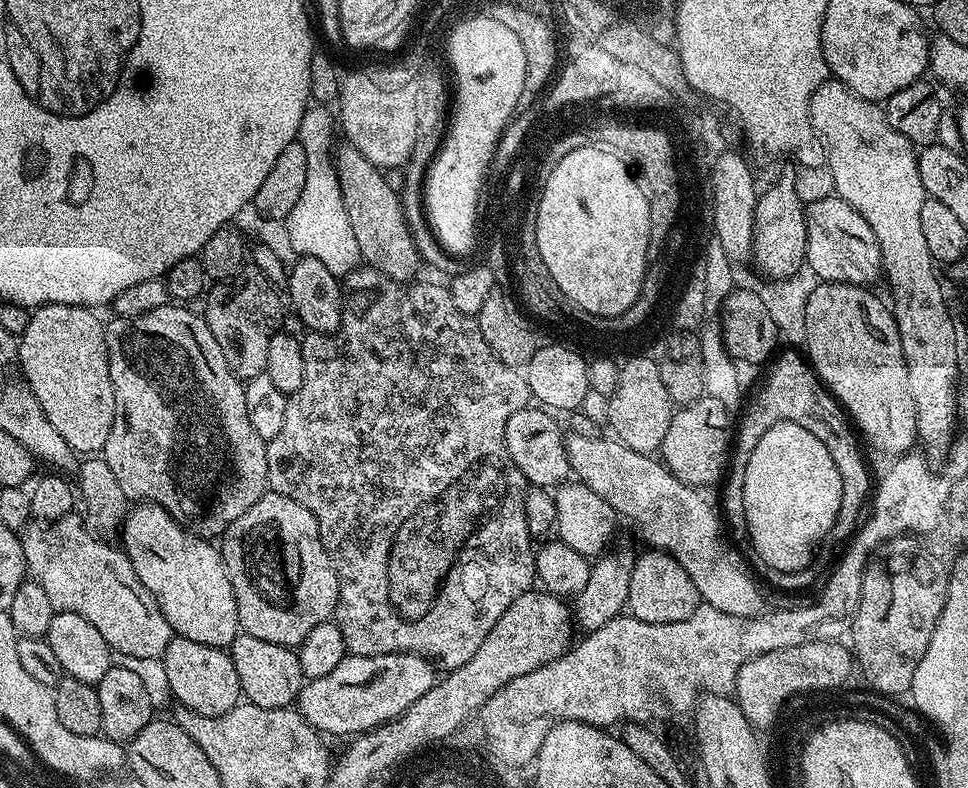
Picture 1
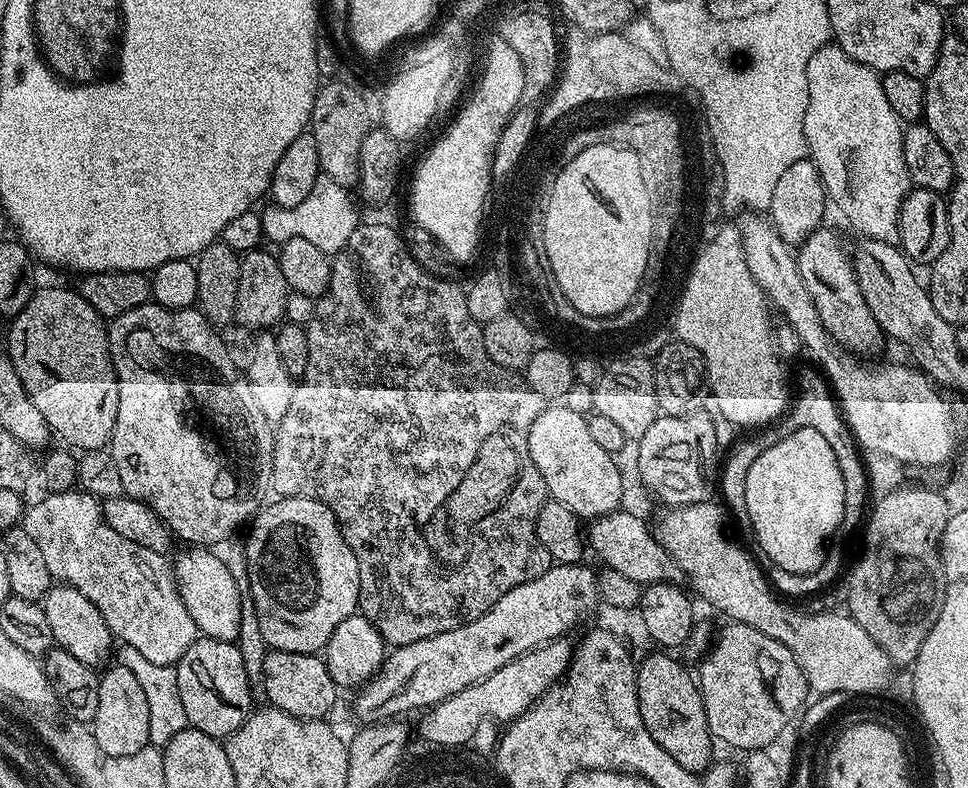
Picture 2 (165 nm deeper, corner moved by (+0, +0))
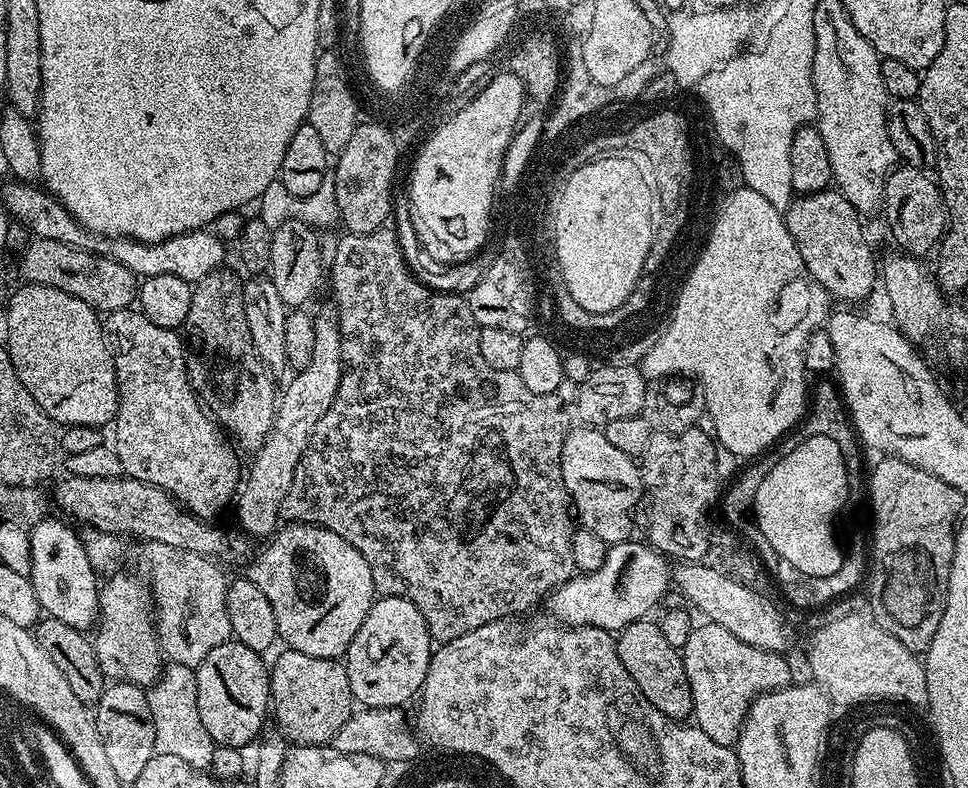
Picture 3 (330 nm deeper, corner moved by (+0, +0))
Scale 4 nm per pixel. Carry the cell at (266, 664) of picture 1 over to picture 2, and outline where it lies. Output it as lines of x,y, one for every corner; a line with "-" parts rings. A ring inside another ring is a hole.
269,651
265,658
264,682
268,704
299,720
324,720
336,704
336,683
330,678
323,659
316,654

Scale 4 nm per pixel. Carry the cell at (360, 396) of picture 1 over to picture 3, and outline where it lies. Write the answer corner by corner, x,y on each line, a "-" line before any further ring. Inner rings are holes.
385,226
374,230
370,234
358,234
357,232
344,234
344,237
336,244
336,253
332,256
332,264
330,260
330,276
331,272
332,296
336,299
334,309
339,316
341,332
341,362
343,364
343,372
341,374
341,384
338,386
337,396
312,432
312,436
309,438
308,445
301,456
301,460
297,464
297,469
294,470
290,497
290,508
292,506
291,519
305,524
320,524
323,528
334,530
334,534
346,538
346,542
354,545
355,549
362,554
362,558
370,566
370,574
374,581
377,595
397,596
398,598
406,598
410,602
414,602
414,606
418,608
422,614
422,618
428,623
428,632
432,635
433,641
443,642
453,640
470,630
478,630
478,626
482,626
483,624
489,624
495,620
503,620
508,617
519,617
521,615
519,612
524,612
527,608
534,607
539,600
541,603
559,584
565,584
576,572
576,563
574,562
574,554
572,553
574,509
572,507
572,500
569,498
568,491
566,490
566,482
562,482
562,466
560,465
564,439
568,437
570,431
570,424
564,421
564,413
566,413
565,406
561,404
555,394
534,394
534,390
526,390
526,382
522,382
522,378
515,371
494,370
494,366
488,365
486,358
482,358
481,348
478,347
481,327
474,322
474,314
470,314
470,306
467,299
463,295
446,292
436,286
429,287
429,285
422,283
419,278
413,275
408,263
404,260
404,252
400,248
400,238
391,227

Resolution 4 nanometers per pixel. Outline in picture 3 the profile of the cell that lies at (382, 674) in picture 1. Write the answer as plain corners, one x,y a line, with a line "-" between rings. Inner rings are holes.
636,538
623,540
621,544
609,547
602,566
593,572
574,574
565,584
559,584
546,598
546,605
552,611
551,619
557,624
567,624
569,628
601,628
607,632
618,634
635,620
645,619
656,603
665,599
670,591
670,564
661,553
647,543
639,544

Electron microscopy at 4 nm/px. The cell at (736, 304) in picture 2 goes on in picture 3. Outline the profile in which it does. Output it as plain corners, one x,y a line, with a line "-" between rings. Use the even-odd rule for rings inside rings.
740,192
740,196
736,196
736,200
732,200
732,204
728,204
728,208
722,211
720,224
716,224
716,236
712,236
712,240
708,243
708,252
704,252
704,256
692,270
694,272
692,281
688,282
688,288
684,288
684,297
680,297
680,305
676,312
676,324
672,324
668,336
661,338
660,344
656,344
656,352
652,352
652,356
648,356
648,372
653,372
655,376
665,373
669,378
695,380
704,391
706,416
709,421
712,419
713,429
711,428
711,431
714,433
719,447
723,451
725,448
726,451
733,452
736,456
759,457
775,445
772,443
779,436
786,435
796,423
797,427
805,419
806,401
810,396
810,384
808,388
810,376
804,367
804,351
810,334
821,331
830,315
828,291
806,270
806,266
802,262
802,254
798,254
798,246
786,226
782,213
768,208
768,204
764,204
764,200
760,200
760,196
756,196
756,192

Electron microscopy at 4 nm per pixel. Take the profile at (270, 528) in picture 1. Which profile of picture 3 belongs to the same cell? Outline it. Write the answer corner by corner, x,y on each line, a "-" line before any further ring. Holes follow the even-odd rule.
288,522
284,526
277,527
271,533
267,541
269,544
261,550
252,569
246,572
247,579
252,580
254,586
258,586
258,590
262,590
266,596
266,602
270,602
277,637
281,641
285,640
288,643
285,645
291,651
310,654
314,658
340,660
354,640
354,634
358,634
362,622
366,622
366,614
370,614
378,596
370,566
354,545
346,542
346,538
334,534
334,530
323,528
320,524
303,522

